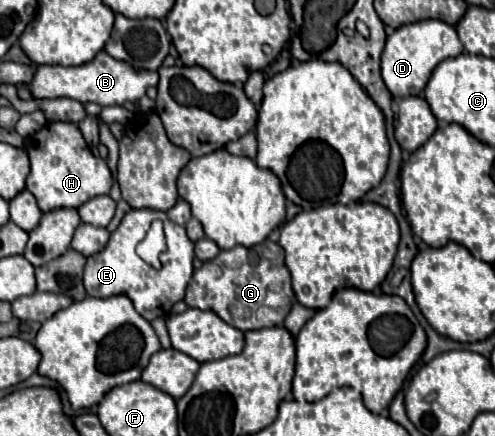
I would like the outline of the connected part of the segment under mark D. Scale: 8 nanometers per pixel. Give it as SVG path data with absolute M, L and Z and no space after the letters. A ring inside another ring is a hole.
M420 20L420 22L414 22L414 24L402 26L402 28L394 30L392 36L388 36L384 52L382 52L382 58L380 58L380 74L382 74L382 80L384 80L386 88L388 88L388 92L392 94L392 98L422 96L424 94L424 86L428 84L428 78L430 78L432 70L436 68L436 64L442 62L444 58L458 56L462 52L464 52L464 46L462 46L456 30L450 24L446 24L442 20Z

